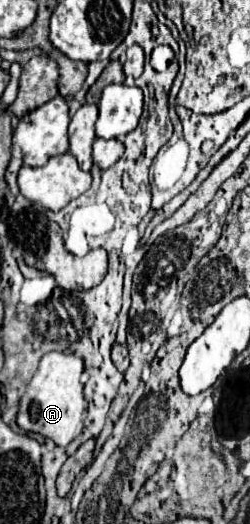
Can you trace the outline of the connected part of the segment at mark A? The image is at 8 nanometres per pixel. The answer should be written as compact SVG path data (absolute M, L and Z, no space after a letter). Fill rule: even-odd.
M52 351L43 355L37 373L27 385L25 395L19 401L17 425L25 431L39 433L47 439L53 439L57 445L69 445L83 429L83 413L87 409L87 401L83 394L84 385L79 377L84 371L84 364L72 351Z

